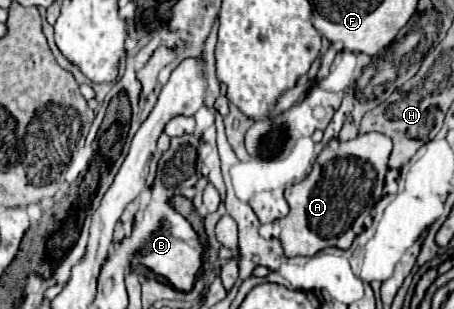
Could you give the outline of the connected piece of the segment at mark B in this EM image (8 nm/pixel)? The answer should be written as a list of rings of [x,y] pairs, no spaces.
[[[185,133],[181,137],[171,137],[171,147],[163,153],[157,165],[157,175],[151,187],[151,203],[143,211],[143,219],[139,219],[133,225],[133,231],[123,237],[119,247],[113,255],[107,257],[107,261],[101,267],[99,279],[111,279],[111,281],[123,281],[127,269],[131,267],[133,259],[137,263],[151,267],[155,275],[165,277],[175,289],[179,291],[191,291],[195,275],[203,263],[203,245],[193,231],[191,223],[183,219],[171,205],[173,189],[177,189],[179,183],[183,183],[189,175],[195,175],[195,159],[197,159],[197,145],[199,139],[193,133]]]

